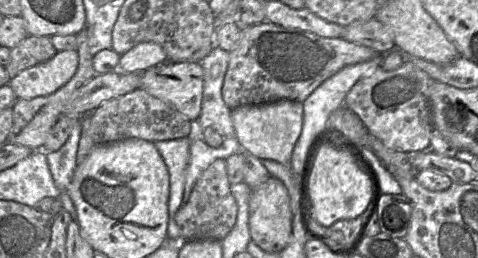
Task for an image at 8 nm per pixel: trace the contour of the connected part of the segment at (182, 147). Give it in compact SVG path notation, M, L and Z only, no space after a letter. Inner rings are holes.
M184 137L180 139L157 141L154 142L154 145L163 158L169 173L169 222L167 238L169 240L181 241L180 229L174 217L182 206L185 175L190 158L190 138Z

